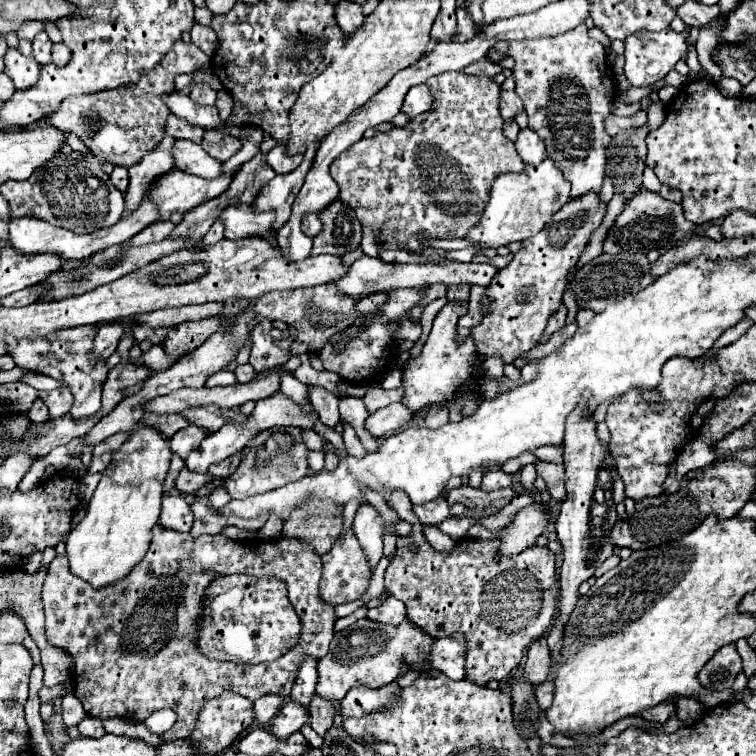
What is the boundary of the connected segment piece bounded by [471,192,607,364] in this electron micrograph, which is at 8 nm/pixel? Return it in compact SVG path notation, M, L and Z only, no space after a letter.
M597 192L571 198L559 212L555 212L551 222L545 224L539 234L521 242L519 252L515 252L509 266L491 280L483 296L483 302L489 304L489 312L481 324L473 326L471 334L481 356L501 356L507 364L539 342L549 316L561 306L567 276L577 266L591 234L601 226L605 210L607 204Z

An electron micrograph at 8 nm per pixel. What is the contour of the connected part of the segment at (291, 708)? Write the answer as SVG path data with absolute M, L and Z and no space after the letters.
M287 700L279 714L271 720L271 734L277 738L287 738L291 732L297 732L303 724L309 722L309 710L293 700Z

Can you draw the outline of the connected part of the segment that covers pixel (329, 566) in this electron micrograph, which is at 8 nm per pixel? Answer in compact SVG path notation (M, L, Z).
M353 530L343 532L337 542L333 544L333 548L327 552L327 556L321 558L323 560L323 576L321 576L321 598L333 606L357 600L359 596L363 596L363 592L369 586L369 578L371 572L367 568L367 560L363 556L363 550L353 534Z

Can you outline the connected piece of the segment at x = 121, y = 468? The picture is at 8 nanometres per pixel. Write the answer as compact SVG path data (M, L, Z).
M139 422L129 432L127 440L121 444L121 448L117 452L113 452L111 464L101 472L99 486L95 488L95 492L91 496L85 518L71 530L71 534L67 538L69 568L75 576L87 580L95 588L103 588L111 582L125 578L131 572L131 568L141 562L141 558L149 550L151 528L157 524L157 518L161 514L163 482L165 482L165 476L169 470L169 462L171 462L169 438L165 438L157 428L147 426L145 422Z

